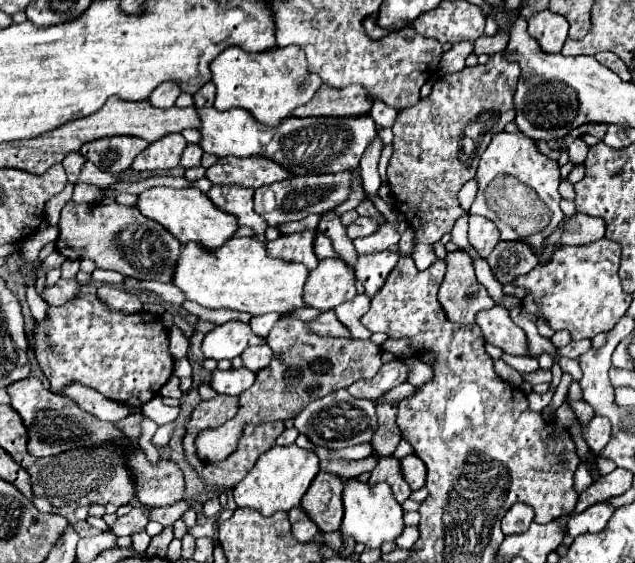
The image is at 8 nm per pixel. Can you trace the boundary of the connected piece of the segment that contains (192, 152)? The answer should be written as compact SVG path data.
M187 145L183 155L181 155L181 167L199 167L201 165L201 157L203 157L203 151L199 145Z

